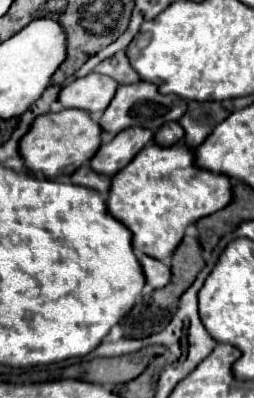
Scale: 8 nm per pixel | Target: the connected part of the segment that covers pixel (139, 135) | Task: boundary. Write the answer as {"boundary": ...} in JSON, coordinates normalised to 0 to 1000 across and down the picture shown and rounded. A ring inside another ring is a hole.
{"boundary":[[[500,322],[492,332],[469,332],[437,357],[398,362],[382,387],[358,397],[358,417],[374,422],[374,432],[421,442],[461,437],[594,352],[602,352],[602,332],[587,332],[579,322]]]}

